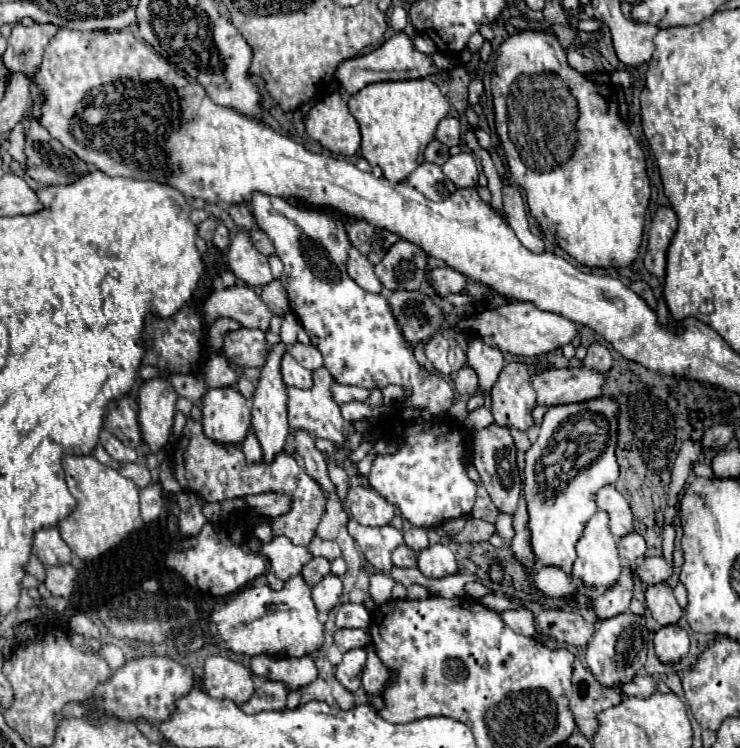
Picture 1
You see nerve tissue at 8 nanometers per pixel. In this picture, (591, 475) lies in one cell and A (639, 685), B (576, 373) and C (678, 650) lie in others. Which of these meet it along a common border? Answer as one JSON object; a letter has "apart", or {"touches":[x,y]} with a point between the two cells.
{"A":"apart","B":{"touches":[574,401]},"C":"apart"}

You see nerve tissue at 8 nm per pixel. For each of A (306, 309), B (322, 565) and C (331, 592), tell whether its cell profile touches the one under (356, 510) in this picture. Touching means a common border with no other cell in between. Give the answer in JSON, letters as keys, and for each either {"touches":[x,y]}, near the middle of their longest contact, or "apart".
{"A":{"touches":[382,496]},"B":"apart","C":"apart"}

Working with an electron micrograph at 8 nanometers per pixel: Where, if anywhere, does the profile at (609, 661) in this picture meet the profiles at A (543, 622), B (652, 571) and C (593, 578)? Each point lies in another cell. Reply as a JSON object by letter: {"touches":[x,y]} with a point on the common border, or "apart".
{"A":{"touches":[591,638]},"B":"apart","C":"apart"}

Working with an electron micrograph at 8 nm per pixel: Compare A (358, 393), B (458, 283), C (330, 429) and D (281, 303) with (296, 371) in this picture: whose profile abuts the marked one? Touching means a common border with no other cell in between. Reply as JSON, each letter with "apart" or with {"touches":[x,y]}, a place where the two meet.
{"A":"apart","B":"apart","C":{"touches":[304,388]},"D":"apart"}

